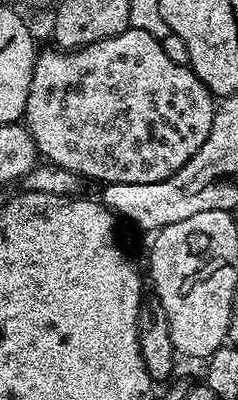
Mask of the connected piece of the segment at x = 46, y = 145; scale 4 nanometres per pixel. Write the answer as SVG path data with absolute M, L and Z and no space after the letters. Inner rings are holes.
M129 27L110 39L84 45L81 49L61 51L56 47L51 48L45 53L43 50L34 63L34 71L30 79L30 95L26 95L26 107L22 118L29 135L34 139L36 152L41 158L63 169L69 169L72 173L79 173L81 178L93 177L94 180L100 181L99 183L158 183L177 173L198 151L198 147L206 143L216 114L217 102L214 100L214 94L205 87L195 71L187 64L179 65L166 55L161 45L161 38Z

